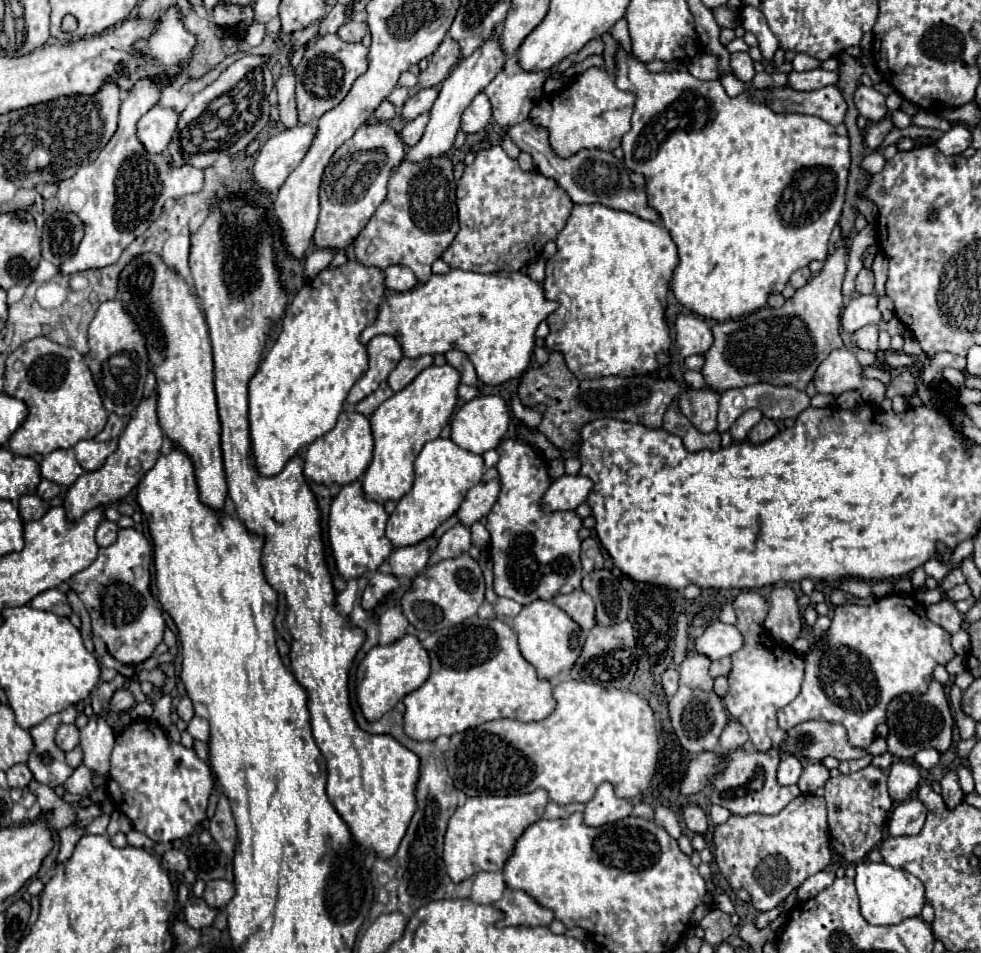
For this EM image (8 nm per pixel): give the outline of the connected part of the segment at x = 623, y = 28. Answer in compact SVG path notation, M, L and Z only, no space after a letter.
M620 19L614 27L612 27L612 37L616 39L616 41L620 41L622 43L622 47L628 51L628 53L632 53L632 49L630 49L630 37L628 37L628 21L626 19Z

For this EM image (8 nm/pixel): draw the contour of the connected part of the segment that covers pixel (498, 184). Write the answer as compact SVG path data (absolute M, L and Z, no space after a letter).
M500 145L490 149L482 149L476 153L472 165L466 165L464 175L458 181L458 221L460 231L454 237L452 245L442 253L442 261L450 267L458 267L462 271L476 271L476 273L498 273L498 271L520 271L528 265L530 259L538 257L548 241L554 241L564 229L570 213L572 213L572 199L568 193L556 183L552 177L544 177L536 169L522 171L518 161L508 157Z

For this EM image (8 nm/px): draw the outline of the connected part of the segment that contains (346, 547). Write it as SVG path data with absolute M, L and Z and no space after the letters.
M352 481L340 489L340 493L332 501L330 521L328 521L328 539L336 559L338 573L344 579L362 577L366 573L376 573L378 567L392 553L392 543L384 535L388 515L384 507L376 501L364 497L362 481Z

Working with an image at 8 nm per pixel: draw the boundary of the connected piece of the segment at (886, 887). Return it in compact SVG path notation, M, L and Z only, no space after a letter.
M860 861L856 865L856 889L860 897L860 911L872 925L896 925L902 919L918 917L924 907L924 885L908 871L890 867L888 863Z

